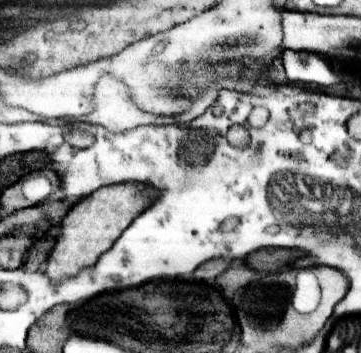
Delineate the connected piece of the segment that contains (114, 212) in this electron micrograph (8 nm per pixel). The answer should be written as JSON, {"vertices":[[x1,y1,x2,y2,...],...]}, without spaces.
{"vertices":[[117,184,101,188,99,192,93,192,91,196,73,204,63,218,61,232,47,258,45,272,51,284,59,284,65,278,77,276,83,268,93,266,99,256,113,246,113,242,131,224,131,220,151,204,153,194,155,192,143,184]]}

